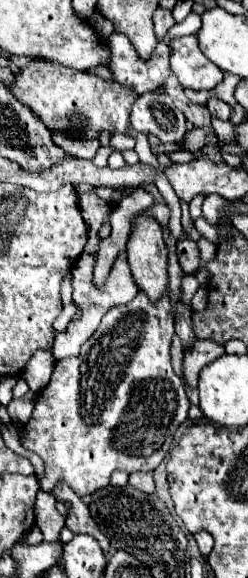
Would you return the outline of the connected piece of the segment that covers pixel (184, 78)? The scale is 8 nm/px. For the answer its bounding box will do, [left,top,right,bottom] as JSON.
[170,36,224,90]

